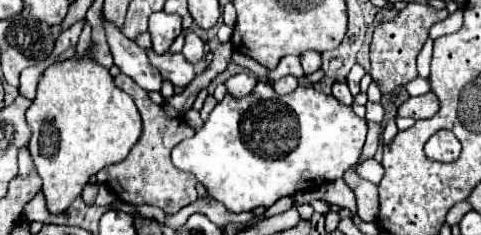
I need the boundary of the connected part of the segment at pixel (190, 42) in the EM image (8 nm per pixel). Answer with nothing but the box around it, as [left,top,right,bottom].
[182,31,204,61]

